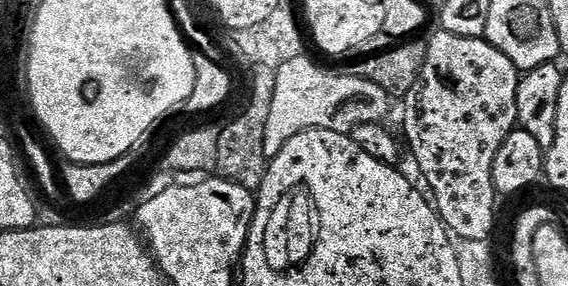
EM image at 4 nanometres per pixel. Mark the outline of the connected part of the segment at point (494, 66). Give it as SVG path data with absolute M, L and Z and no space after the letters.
M438 30L437 35L428 36L427 39L427 61L419 73L419 81L411 89L411 93L406 95L403 100L405 106L405 139L407 151L413 154L413 159L417 162L417 167L421 170L421 175L425 178L425 183L429 186L428 194L431 196L431 202L436 210L437 216L440 217L446 228L460 236L472 241L486 241L490 238L489 234L493 231L493 222L497 219L497 202L499 196L495 185L493 184L493 166L495 165L495 153L499 153L499 145L507 141L507 137L518 126L517 121L517 80L519 72L506 55L499 49L495 49L488 39L482 37L472 39L456 35L450 31Z

